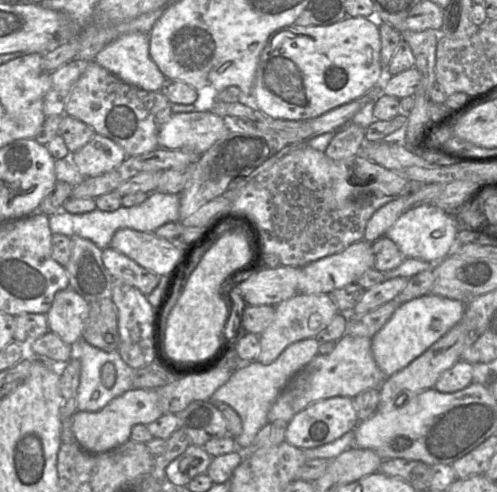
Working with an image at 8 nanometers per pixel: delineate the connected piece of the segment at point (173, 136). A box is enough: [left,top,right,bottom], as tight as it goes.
[157,112,231,154]

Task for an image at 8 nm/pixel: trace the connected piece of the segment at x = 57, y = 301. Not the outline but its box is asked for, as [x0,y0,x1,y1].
[46,287,90,345]

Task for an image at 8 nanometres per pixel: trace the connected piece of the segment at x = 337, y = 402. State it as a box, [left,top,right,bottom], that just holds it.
[286,396,358,450]

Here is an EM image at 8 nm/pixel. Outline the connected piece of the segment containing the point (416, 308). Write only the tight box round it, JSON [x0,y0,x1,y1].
[371,293,464,377]

